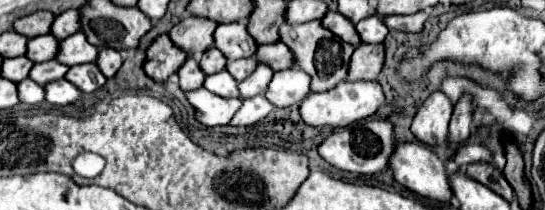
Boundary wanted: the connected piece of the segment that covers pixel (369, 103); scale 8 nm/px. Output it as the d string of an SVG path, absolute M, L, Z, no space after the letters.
M342 82L328 92L308 94L308 98L300 104L298 110L300 110L300 118L306 126L340 128L340 126L348 126L356 120L372 116L382 102L384 102L384 94L382 94L382 88L378 82Z

